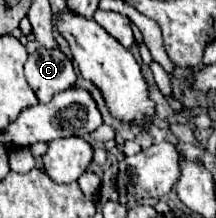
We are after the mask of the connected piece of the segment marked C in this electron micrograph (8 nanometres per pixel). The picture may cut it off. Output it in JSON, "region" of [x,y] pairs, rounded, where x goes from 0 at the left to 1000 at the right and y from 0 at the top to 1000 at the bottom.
{"region":[[[181,211],[116,294],[116,349],[181,468],[227,468],[264,422],[347,385],[347,321],[329,275],[282,229],[218,229]]]}

